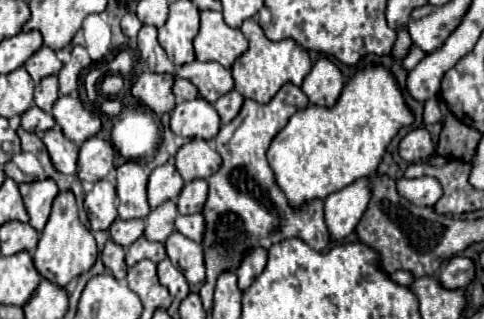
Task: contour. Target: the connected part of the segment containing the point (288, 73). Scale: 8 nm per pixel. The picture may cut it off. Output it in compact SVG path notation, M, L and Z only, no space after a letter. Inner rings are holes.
M255 18L245 20L241 26L241 32L245 34L245 38L249 42L249 50L243 56L239 56L235 60L235 64L231 66L235 90L241 96L251 98L259 104L267 104L279 92L281 86L285 86L285 84L301 86L301 82L305 80L305 74L309 74L309 70L313 68L309 52L303 46L299 46L293 40L283 40L283 42L267 40L267 36L263 34L263 30Z

